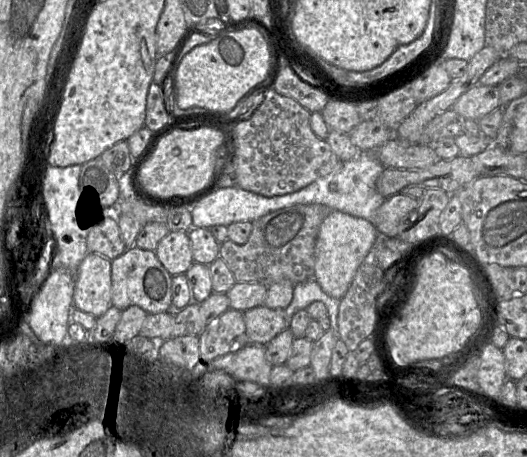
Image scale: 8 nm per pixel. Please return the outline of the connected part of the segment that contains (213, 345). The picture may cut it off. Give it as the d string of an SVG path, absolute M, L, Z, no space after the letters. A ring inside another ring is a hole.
M230 308L207 324L198 337L201 362L211 362L250 344L243 312Z

